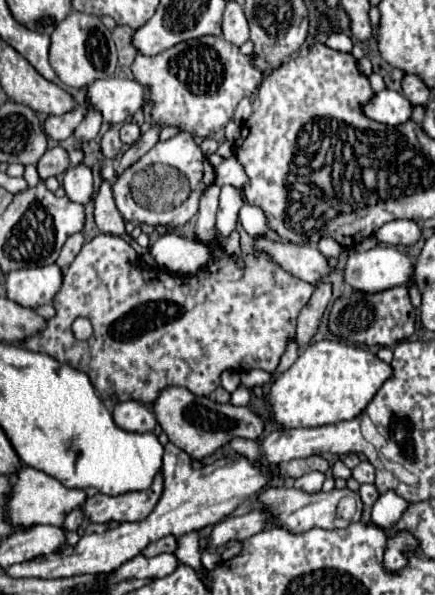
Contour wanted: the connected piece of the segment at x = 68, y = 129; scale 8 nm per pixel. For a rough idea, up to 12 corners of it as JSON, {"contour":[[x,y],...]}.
{"contour":[[86,108],[50,116],[44,124],[52,140],[70,138]]}

